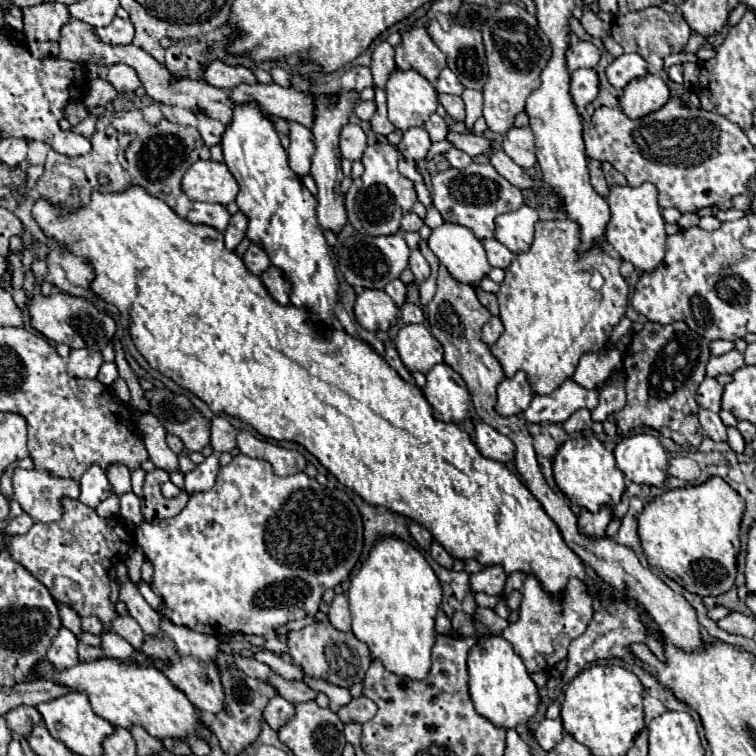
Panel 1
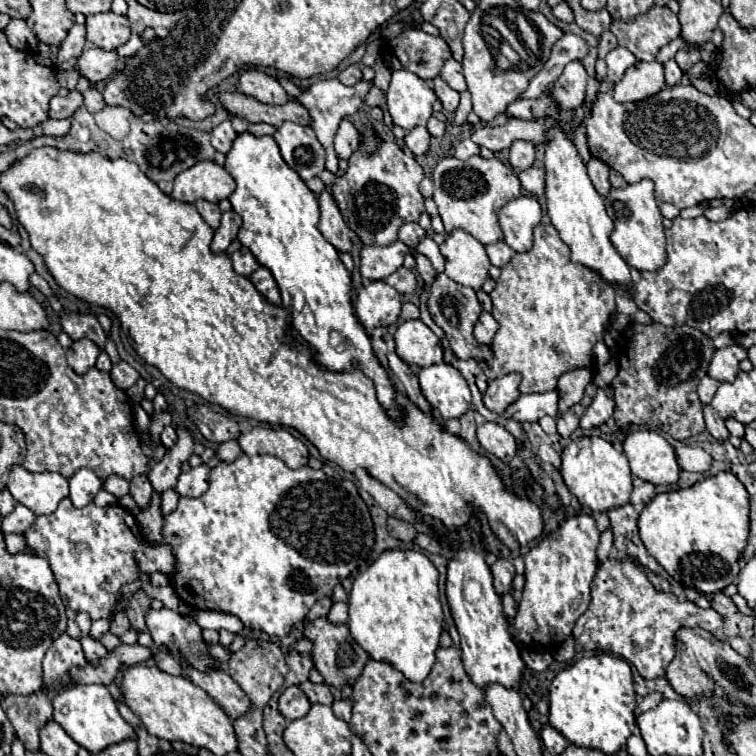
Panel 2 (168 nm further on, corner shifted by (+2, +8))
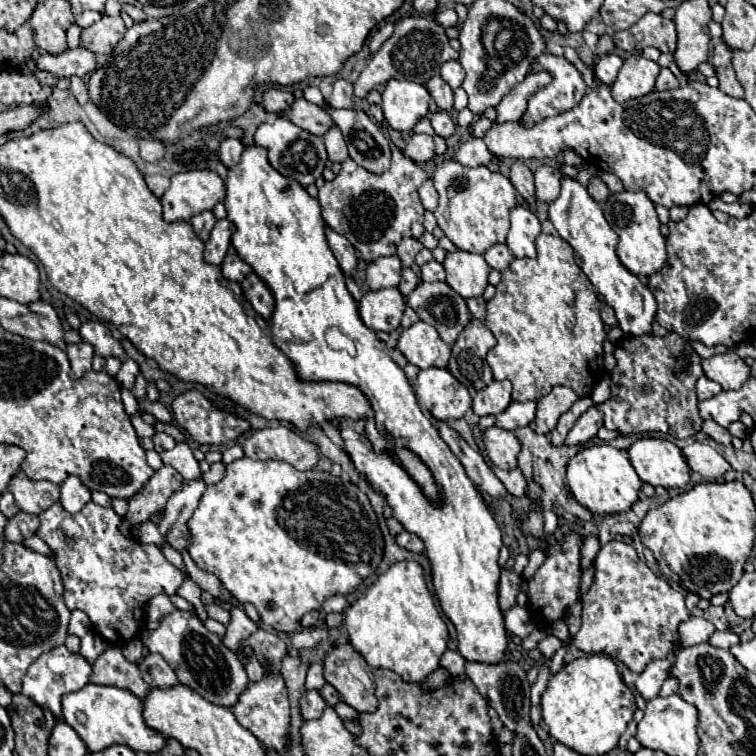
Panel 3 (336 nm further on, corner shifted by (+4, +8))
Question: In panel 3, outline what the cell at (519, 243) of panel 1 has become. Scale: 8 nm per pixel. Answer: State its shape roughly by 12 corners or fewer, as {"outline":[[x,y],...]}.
{"outline":[[511,208],[507,246],[515,258],[535,256],[539,218]]}

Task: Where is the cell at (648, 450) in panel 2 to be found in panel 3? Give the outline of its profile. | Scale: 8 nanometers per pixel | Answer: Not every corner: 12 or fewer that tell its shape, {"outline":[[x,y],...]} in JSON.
{"outline":[[639,438],[627,452],[643,482],[689,484],[691,468],[673,442]]}

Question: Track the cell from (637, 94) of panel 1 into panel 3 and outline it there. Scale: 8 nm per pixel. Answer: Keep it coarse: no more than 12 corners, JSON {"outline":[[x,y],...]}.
{"outline":[[627,56],[611,94],[617,102],[655,90],[659,64]]}

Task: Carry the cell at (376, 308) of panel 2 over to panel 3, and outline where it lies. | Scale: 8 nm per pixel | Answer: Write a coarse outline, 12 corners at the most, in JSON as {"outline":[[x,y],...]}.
{"outline":[[397,288],[367,290],[359,316],[371,330],[399,328],[405,298]]}

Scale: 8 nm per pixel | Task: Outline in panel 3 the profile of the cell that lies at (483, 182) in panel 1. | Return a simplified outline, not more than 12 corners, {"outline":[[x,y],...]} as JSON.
{"outline":[[487,166],[435,168],[437,226],[459,250],[505,242],[515,188]]}

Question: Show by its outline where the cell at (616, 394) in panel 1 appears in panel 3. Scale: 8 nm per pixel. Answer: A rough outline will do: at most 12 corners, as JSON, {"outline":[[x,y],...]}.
{"outline":[[591,408],[569,430],[565,444],[583,444],[603,426],[601,410]]}

